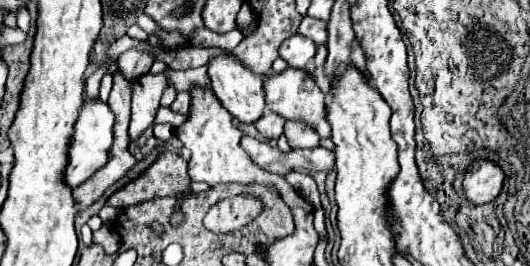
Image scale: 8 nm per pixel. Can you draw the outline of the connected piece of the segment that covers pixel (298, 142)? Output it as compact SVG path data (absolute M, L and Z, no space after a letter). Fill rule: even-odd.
M285 121L285 137L291 149L319 147L319 135L307 123L301 121Z

